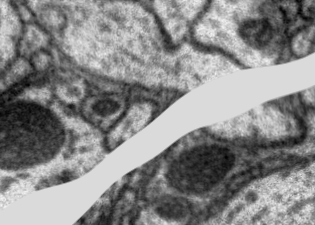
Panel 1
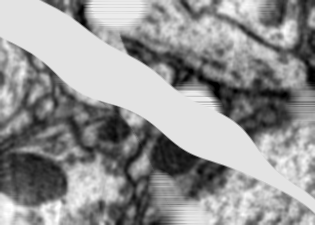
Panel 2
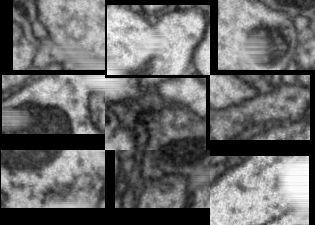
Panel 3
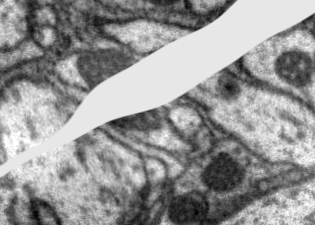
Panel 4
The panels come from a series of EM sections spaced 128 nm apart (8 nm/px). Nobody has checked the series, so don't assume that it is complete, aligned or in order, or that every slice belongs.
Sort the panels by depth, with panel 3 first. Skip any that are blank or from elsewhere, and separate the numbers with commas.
3, 1, 2, 4

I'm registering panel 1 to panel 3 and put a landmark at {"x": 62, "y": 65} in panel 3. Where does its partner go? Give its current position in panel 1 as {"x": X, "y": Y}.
{"x": 43, "y": 60}

